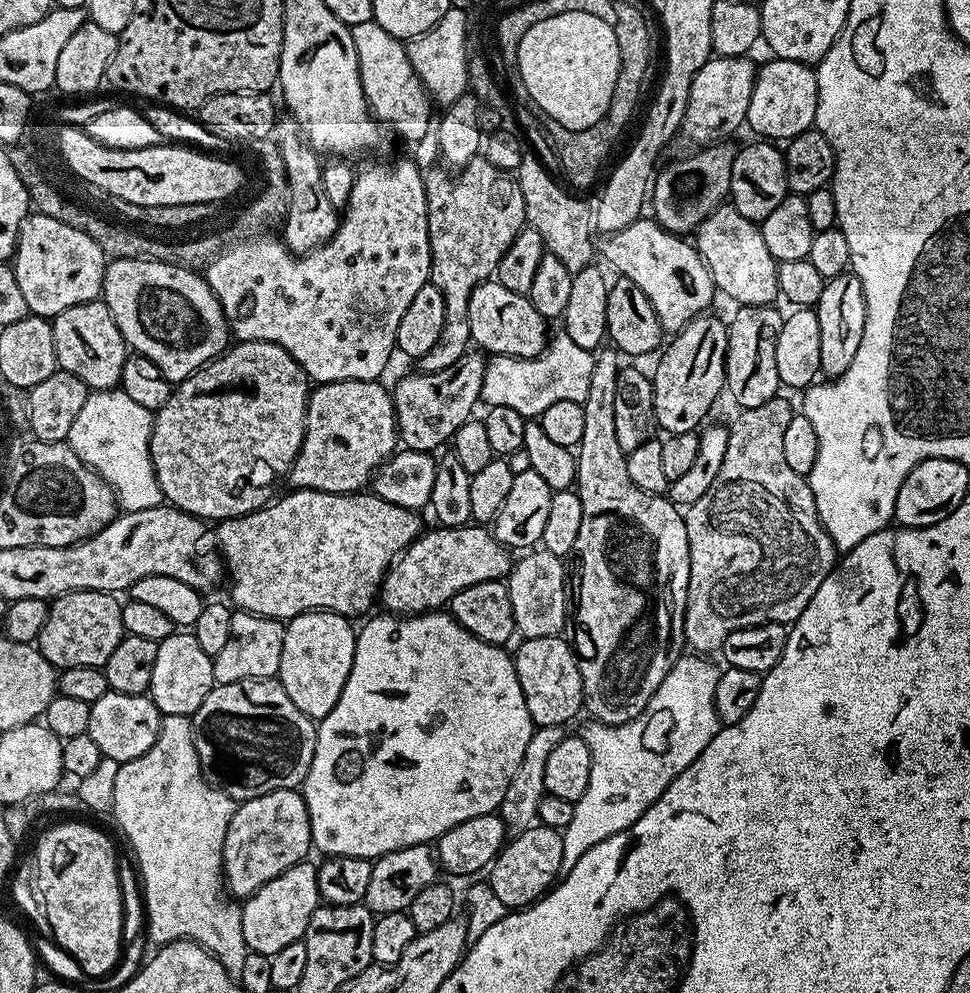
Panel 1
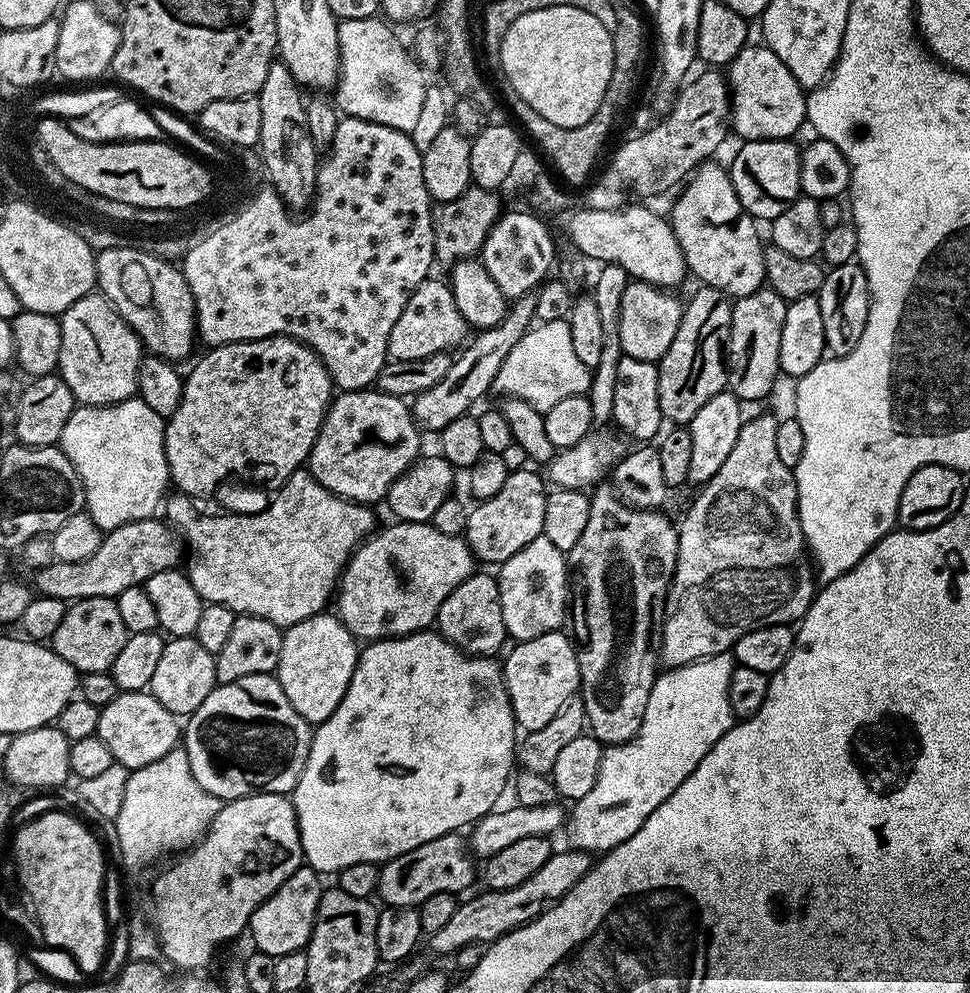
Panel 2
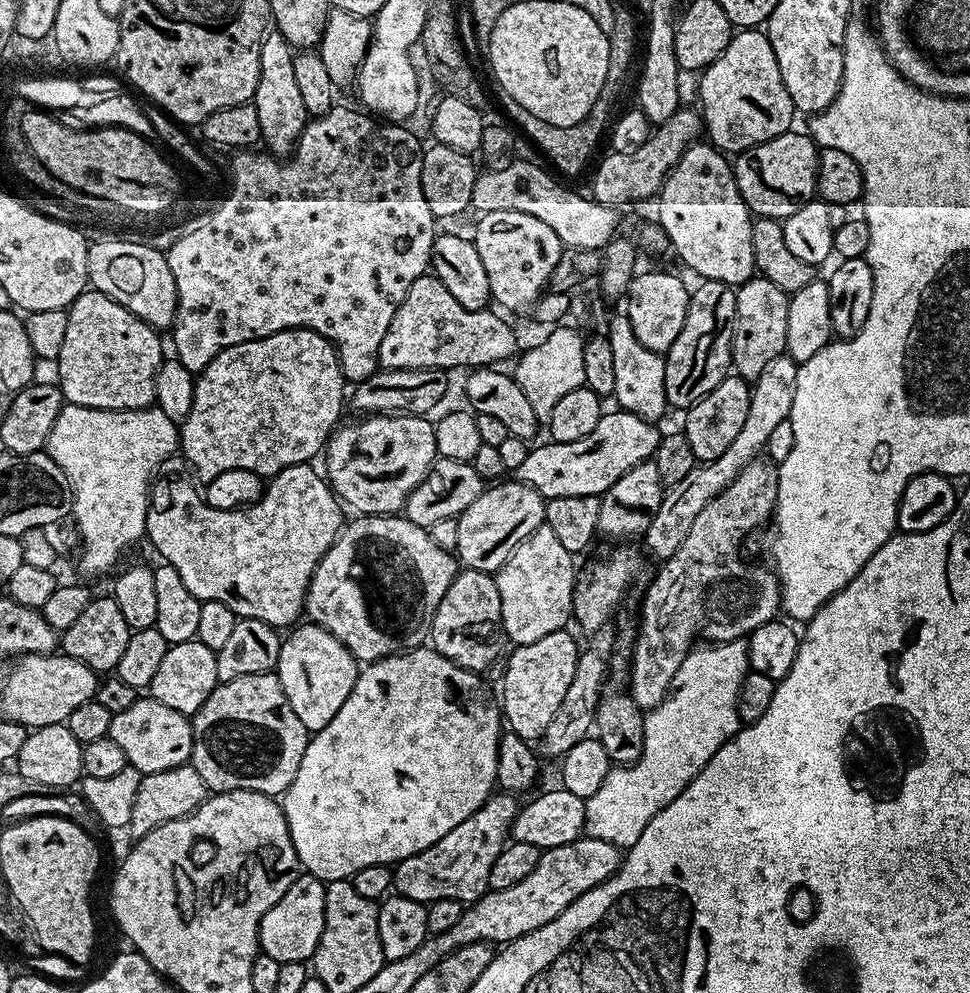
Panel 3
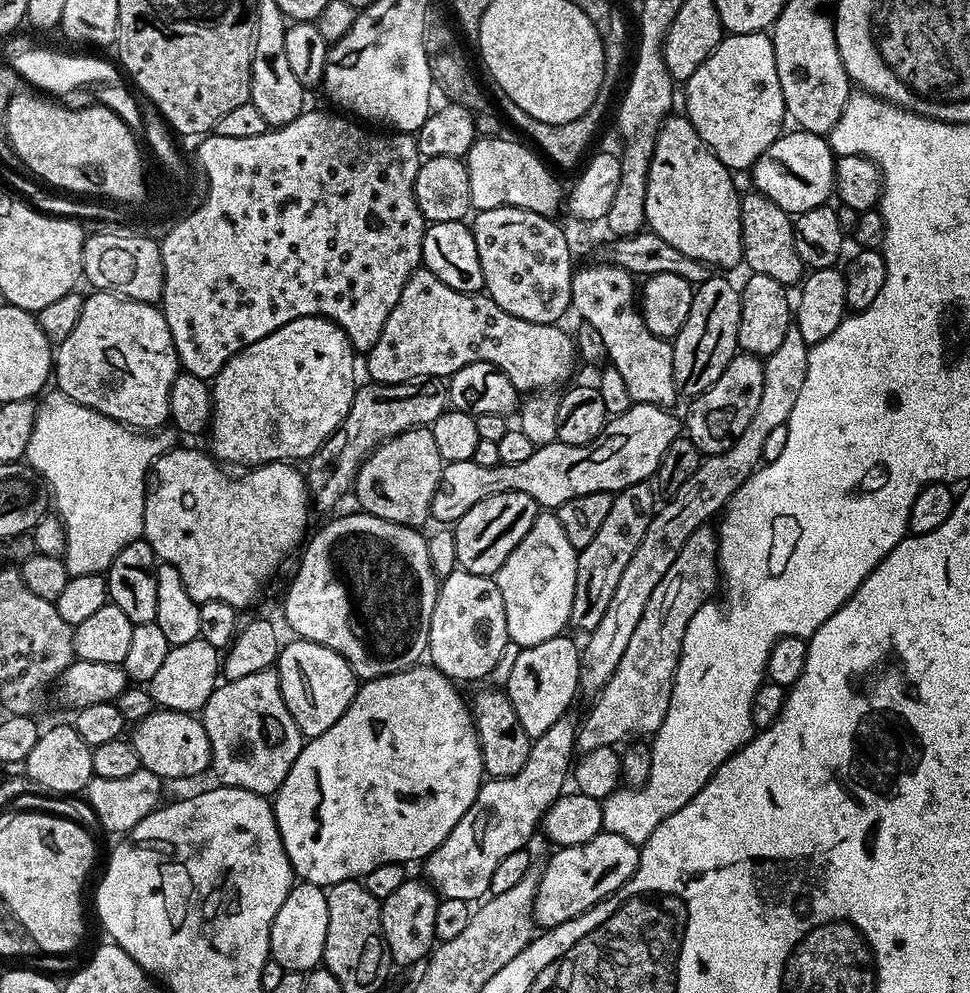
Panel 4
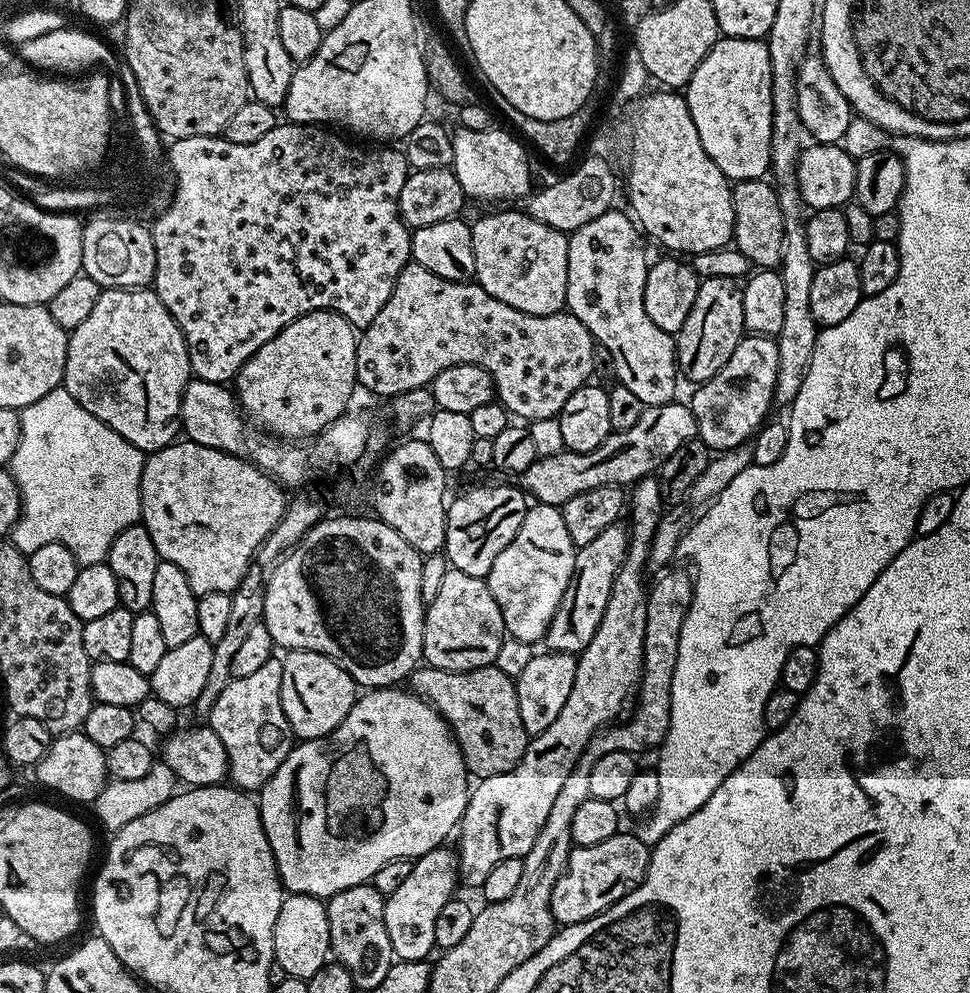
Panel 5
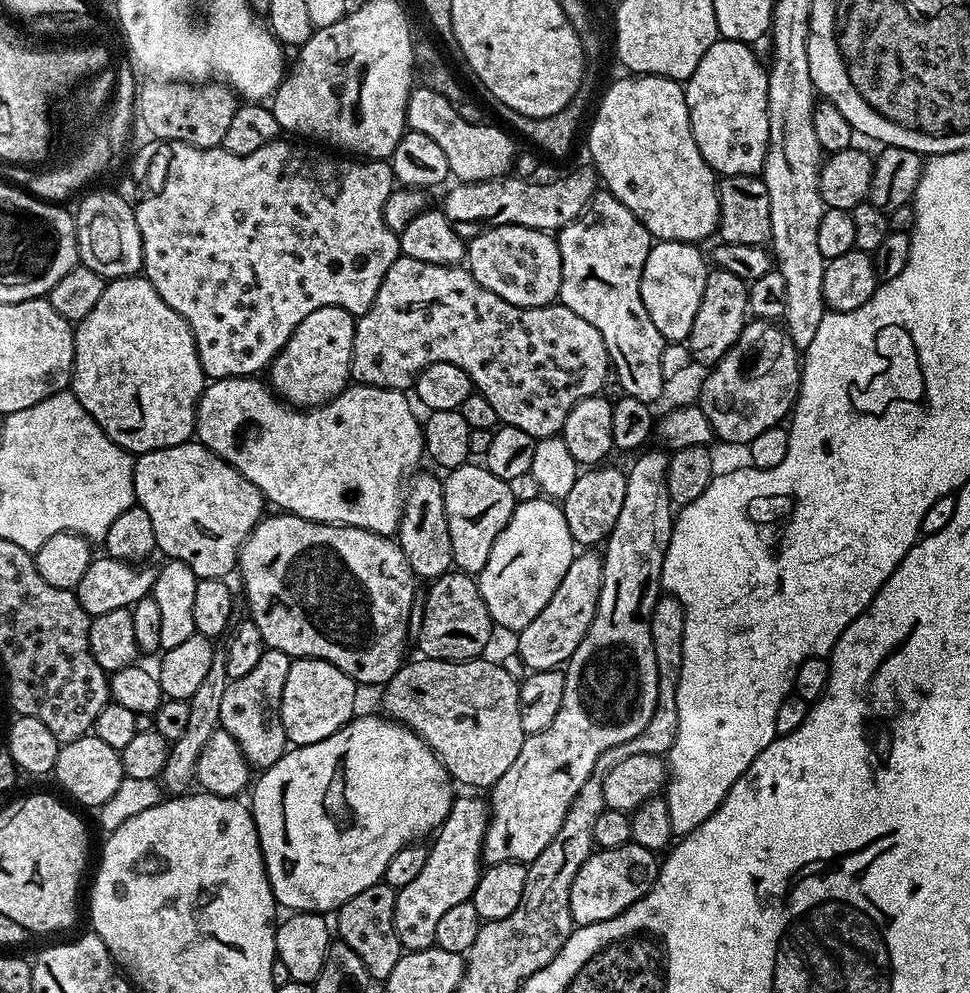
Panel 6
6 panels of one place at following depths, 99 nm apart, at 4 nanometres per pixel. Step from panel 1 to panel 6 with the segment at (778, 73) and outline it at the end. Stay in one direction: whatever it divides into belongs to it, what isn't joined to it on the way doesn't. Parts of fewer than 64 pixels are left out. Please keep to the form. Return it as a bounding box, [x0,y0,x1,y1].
[684,38,768,177]

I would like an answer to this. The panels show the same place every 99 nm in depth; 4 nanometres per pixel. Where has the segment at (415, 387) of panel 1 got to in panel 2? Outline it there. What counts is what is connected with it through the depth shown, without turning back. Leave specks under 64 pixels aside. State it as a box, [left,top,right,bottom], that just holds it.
[411,291,538,430]

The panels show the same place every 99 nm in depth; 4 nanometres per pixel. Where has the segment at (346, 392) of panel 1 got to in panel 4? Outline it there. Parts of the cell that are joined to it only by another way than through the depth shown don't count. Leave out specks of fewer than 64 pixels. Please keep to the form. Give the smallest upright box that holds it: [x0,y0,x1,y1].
[354,427,442,526]

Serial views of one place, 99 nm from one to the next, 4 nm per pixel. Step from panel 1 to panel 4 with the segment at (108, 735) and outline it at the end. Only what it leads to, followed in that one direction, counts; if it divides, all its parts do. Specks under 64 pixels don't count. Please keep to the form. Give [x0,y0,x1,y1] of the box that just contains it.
[130,708,212,780]

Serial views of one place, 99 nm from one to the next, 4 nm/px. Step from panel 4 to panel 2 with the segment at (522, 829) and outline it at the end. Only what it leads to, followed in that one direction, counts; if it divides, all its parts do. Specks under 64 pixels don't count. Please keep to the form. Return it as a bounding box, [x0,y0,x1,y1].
[376,832,478,909]

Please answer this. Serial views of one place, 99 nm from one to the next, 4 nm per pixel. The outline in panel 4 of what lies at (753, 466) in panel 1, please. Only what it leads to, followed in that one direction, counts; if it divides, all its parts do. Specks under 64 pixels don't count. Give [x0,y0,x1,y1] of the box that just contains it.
[577,526,722,753]

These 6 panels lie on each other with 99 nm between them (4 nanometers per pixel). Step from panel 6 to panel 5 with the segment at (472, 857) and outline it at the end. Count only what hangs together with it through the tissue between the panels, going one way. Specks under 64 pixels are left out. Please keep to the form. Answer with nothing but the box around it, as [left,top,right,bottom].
[384,846,458,960]

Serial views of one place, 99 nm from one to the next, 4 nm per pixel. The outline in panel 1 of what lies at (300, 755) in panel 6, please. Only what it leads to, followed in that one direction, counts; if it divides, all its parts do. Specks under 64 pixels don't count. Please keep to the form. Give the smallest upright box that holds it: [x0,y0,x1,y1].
[302,610,534,861]

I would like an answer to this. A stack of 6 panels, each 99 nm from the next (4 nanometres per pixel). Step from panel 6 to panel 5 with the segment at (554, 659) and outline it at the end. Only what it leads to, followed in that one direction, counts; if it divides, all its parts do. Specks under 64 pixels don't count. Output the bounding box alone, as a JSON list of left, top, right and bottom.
[543,522,629,654]

